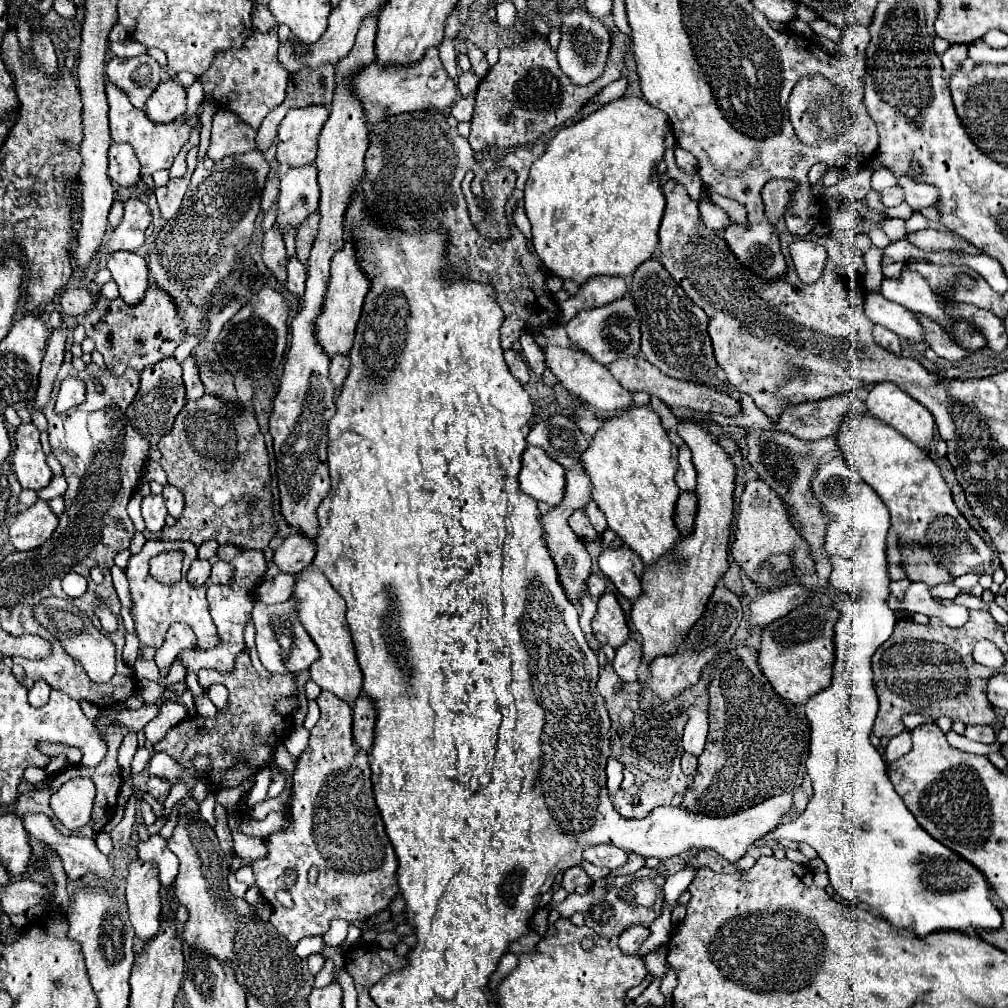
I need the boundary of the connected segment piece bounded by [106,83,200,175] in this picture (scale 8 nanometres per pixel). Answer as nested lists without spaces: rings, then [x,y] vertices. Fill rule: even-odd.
[[[108,83],[108,85],[106,85],[106,93],[108,93],[108,105],[110,105],[108,117],[110,117],[110,135],[112,135],[112,141],[128,141],[128,143],[134,147],[136,157],[138,157],[138,161],[140,161],[140,165],[142,165],[142,171],[140,171],[142,175],[152,175],[152,173],[158,171],[158,169],[170,169],[174,157],[178,155],[178,151],[182,149],[182,145],[188,141],[190,129],[192,129],[196,123],[200,123],[200,121],[198,121],[200,113],[188,117],[188,121],[186,121],[184,125],[182,125],[182,123],[176,123],[176,121],[172,121],[172,123],[168,123],[168,125],[156,125],[156,123],[152,123],[152,121],[146,117],[144,111],[136,109],[136,107],[128,101],[126,93],[124,93],[122,89],[116,89],[116,85]]]

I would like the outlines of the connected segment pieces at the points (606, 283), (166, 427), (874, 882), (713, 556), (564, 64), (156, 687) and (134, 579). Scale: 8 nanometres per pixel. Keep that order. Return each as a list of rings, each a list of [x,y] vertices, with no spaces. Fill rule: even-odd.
[[[594,277],[580,287],[576,297],[570,297],[568,301],[560,303],[558,323],[566,325],[576,315],[576,311],[608,305],[608,301],[624,297],[624,291],[628,291],[628,287],[622,277]]]
[[[174,357],[162,359],[140,373],[140,389],[128,409],[128,419],[132,427],[150,443],[150,451],[158,453],[158,441],[170,433],[176,415],[184,407],[184,383],[182,383],[182,369],[174,361]]]
[[[842,453],[828,463],[822,463],[810,485],[816,501],[822,505],[822,513],[830,517],[824,535],[824,551],[828,553],[832,565],[832,573],[828,577],[828,597],[832,599],[832,607],[840,613],[834,625],[836,661],[832,667],[830,687],[806,701],[806,717],[810,721],[810,755],[806,759],[806,769],[812,779],[814,795],[806,811],[798,819],[778,825],[772,831],[772,837],[808,843],[826,863],[830,885],[842,899],[848,903],[872,905],[874,911],[896,929],[912,929],[916,937],[926,937],[928,933],[940,929],[954,929],[970,935],[1000,929],[1002,915],[992,901],[992,887],[988,885],[984,873],[972,869],[970,861],[964,861],[964,857],[950,851],[920,827],[902,797],[894,793],[894,787],[886,775],[886,763],[870,743],[870,731],[878,713],[870,659],[874,651],[892,635],[896,625],[896,613],[888,605],[890,577],[886,539],[890,529],[890,513],[876,491],[866,485],[864,479],[850,469],[850,465],[846,465]],[[854,591],[858,591],[856,599],[852,597]]]
[[[692,421],[678,425],[678,433],[692,451],[692,463],[698,473],[696,497],[698,515],[694,533],[682,539],[676,551],[688,561],[684,569],[676,567],[670,557],[662,557],[642,573],[642,595],[632,605],[632,623],[642,637],[642,661],[650,663],[660,655],[672,655],[684,643],[684,637],[704,613],[704,607],[718,583],[728,571],[728,539],[732,523],[732,493],[734,493],[734,465],[722,447]]]
[[[576,7],[574,11],[562,17],[560,33],[562,33],[562,41],[558,47],[558,63],[560,69],[568,75],[568,79],[574,85],[588,85],[594,79],[598,79],[608,61],[608,49],[610,49],[608,29],[596,17],[590,17],[584,9]]]
[[[145,678],[141,679],[138,684],[138,690],[140,691],[144,703],[148,705],[155,703],[156,699],[161,696],[165,689],[165,686]]]
[[[150,539],[146,541],[146,545],[142,547],[142,551],[138,555],[132,555],[130,561],[128,561],[128,567],[126,567],[126,577],[128,577],[128,583],[130,583],[130,593],[132,593],[132,617],[134,617],[134,623],[136,623],[136,635],[140,639],[142,645],[146,647],[152,647],[152,649],[160,649],[166,641],[166,633],[168,633],[168,627],[176,621],[184,621],[190,625],[190,629],[194,631],[196,635],[196,649],[200,651],[206,651],[206,649],[212,649],[212,645],[218,645],[220,643],[220,635],[216,633],[216,625],[210,617],[210,609],[208,609],[208,601],[206,601],[206,587],[212,585],[212,583],[224,583],[224,585],[230,585],[232,583],[232,577],[234,577],[234,569],[228,561],[222,561],[218,559],[214,565],[212,565],[212,573],[208,577],[208,581],[202,585],[202,589],[194,589],[186,577],[190,568],[191,562],[196,559],[196,545],[190,543],[190,541],[156,541],[156,539]],[[168,549],[180,549],[184,553],[182,578],[180,583],[172,585],[172,587],[166,587],[166,585],[160,585],[158,581],[154,581],[148,573],[148,561],[150,557],[162,553],[162,551],[168,551]]]

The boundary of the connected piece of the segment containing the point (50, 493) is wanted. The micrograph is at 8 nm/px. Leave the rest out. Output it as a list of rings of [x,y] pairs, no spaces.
[[[54,475],[52,483],[50,483],[48,487],[44,487],[42,491],[38,491],[38,497],[40,497],[40,499],[44,499],[44,501],[48,501],[48,499],[54,499],[54,497],[62,495],[64,491],[66,491],[66,479],[64,479],[64,477]]]

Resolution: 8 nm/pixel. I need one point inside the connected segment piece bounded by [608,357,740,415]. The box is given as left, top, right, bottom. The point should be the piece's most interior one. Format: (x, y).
(636, 374)

